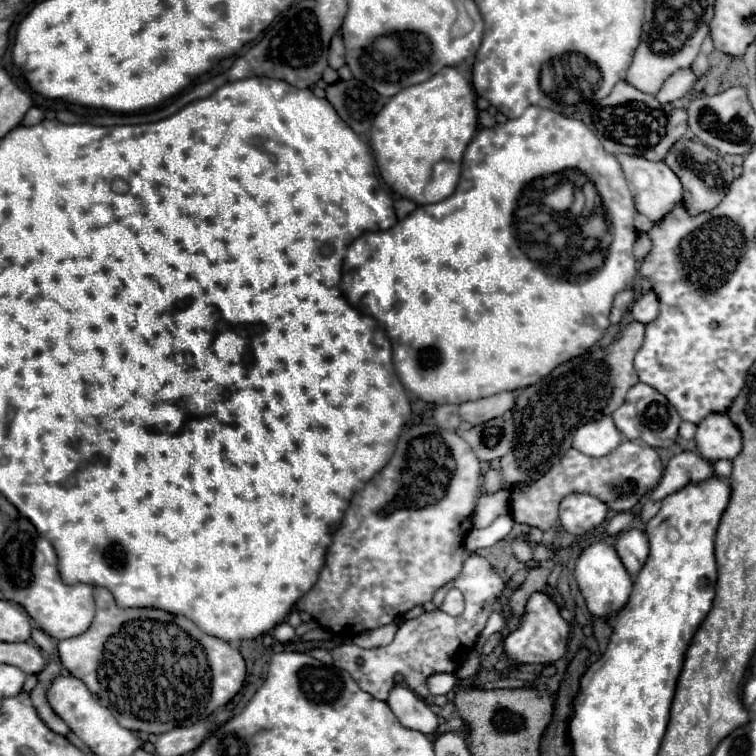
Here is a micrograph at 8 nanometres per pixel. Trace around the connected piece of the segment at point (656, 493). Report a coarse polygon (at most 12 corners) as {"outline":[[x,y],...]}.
{"outline":[[696,451],[674,455],[640,509],[646,523],[660,501],[714,475]]}

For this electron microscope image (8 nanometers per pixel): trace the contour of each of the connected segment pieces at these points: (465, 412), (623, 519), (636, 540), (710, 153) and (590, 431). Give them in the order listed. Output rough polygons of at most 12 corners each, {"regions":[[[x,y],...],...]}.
{"regions":[[[496,393],[460,405],[460,419],[472,425],[512,411],[512,393]],[[616,513],[606,525],[608,537],[628,527],[632,513]],[[630,529],[616,539],[616,551],[630,575],[648,557],[648,537]],[[680,139],[664,159],[690,215],[712,211],[734,179],[714,149]],[[612,417],[582,425],[572,447],[604,457],[622,443]]]}

